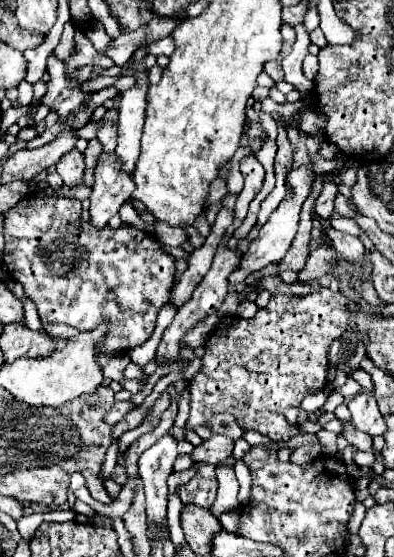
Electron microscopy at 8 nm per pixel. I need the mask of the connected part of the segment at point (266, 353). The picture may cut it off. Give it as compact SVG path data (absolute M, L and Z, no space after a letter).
M321 288L307 296L271 296L269 304L261 308L255 318L245 320L239 316L221 318L217 330L205 342L203 368L195 374L191 382L191 416L185 424L187 430L195 430L197 426L207 424L215 414L227 412L233 414L241 428L255 430L263 436L269 436L275 442L287 442L299 434L299 426L293 426L285 420L285 410L291 406L299 406L301 400L323 388L327 378L327 350L331 342L347 330L349 318L359 314L359 304L347 298L343 292L331 292L329 288Z

